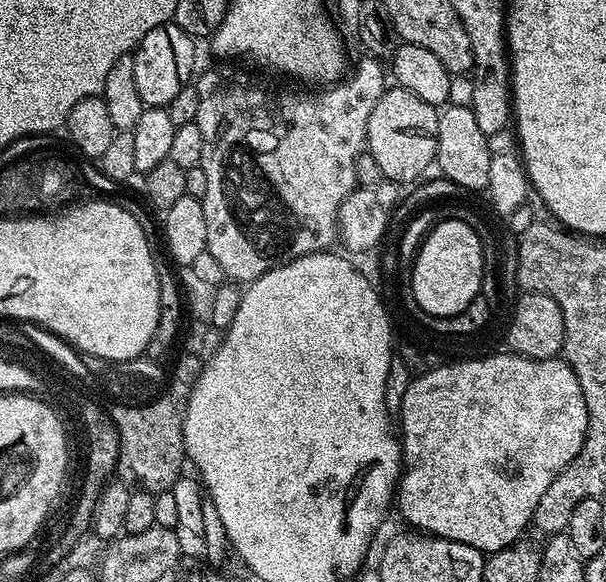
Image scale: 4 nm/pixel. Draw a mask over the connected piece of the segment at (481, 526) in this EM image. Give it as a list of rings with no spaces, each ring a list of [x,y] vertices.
[[[502,351],[496,357],[479,357],[476,361],[451,361],[448,365],[443,363],[436,364],[434,369],[428,369],[420,372],[410,383],[409,387],[405,391],[405,399],[403,405],[400,407],[397,414],[397,421],[399,420],[403,424],[403,433],[401,429],[401,448],[403,451],[403,464],[405,468],[402,470],[399,484],[397,486],[397,509],[403,512],[403,517],[408,521],[408,526],[414,527],[416,530],[424,533],[430,533],[433,537],[444,537],[445,539],[453,539],[457,543],[465,543],[469,547],[478,549],[480,553],[484,555],[490,555],[507,549],[510,545],[514,545],[516,541],[520,540],[524,536],[523,528],[532,524],[532,517],[537,510],[537,505],[541,500],[541,495],[544,495],[545,491],[549,491],[549,483],[553,483],[553,479],[557,479],[557,475],[561,475],[561,471],[565,471],[565,467],[569,467],[569,463],[573,463],[575,456],[581,451],[583,446],[583,440],[587,434],[587,408],[585,407],[585,399],[583,398],[583,392],[581,391],[581,383],[577,383],[577,375],[571,368],[567,366],[567,362],[559,357],[550,357],[549,359],[533,359],[532,357],[521,357],[518,353],[512,353],[510,351]]]

